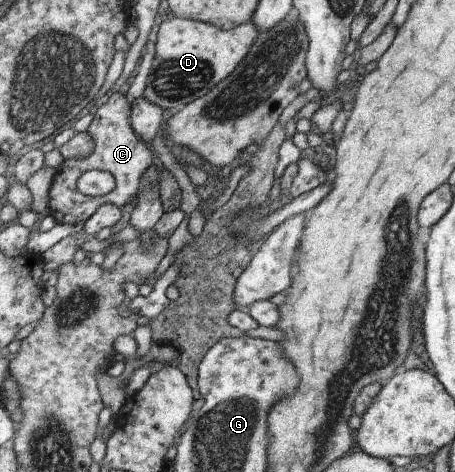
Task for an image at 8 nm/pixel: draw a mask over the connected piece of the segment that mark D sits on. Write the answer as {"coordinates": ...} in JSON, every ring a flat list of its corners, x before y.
{"coordinates":[[171,16,165,20,158,32,155,44,156,55,146,81,144,97,162,109,179,111,189,102,207,95,222,79,247,57,258,29,249,20,230,30,214,25]]}

